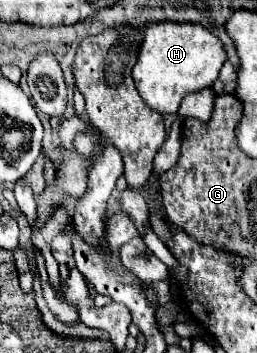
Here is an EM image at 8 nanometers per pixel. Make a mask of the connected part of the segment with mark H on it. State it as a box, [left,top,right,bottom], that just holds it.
[133,22,225,114]

